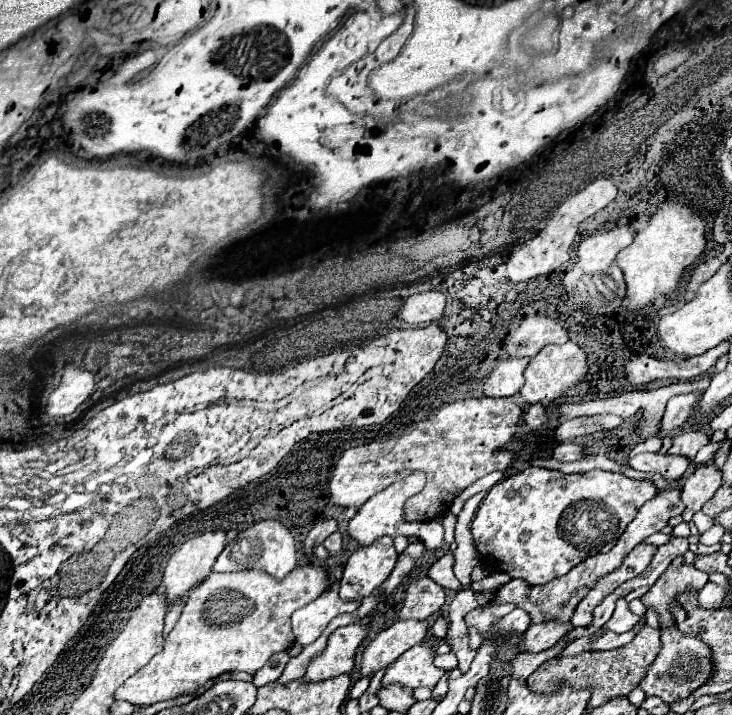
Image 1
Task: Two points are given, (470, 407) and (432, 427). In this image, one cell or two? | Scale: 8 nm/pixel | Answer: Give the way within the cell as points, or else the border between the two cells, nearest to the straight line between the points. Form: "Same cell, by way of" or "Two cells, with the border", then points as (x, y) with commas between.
Same cell, by way of (451, 414)

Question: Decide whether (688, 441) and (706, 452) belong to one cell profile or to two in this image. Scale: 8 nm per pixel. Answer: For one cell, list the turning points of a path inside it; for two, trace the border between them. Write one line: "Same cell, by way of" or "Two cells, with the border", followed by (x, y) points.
Two cells, with the border (693, 461), (693, 458), (695, 458), (697, 452), (703, 446), (709, 444), (710, 441)

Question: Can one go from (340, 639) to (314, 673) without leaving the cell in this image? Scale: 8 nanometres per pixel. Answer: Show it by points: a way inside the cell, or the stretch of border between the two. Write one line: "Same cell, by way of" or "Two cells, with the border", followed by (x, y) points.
Same cell, by way of (328, 657)

